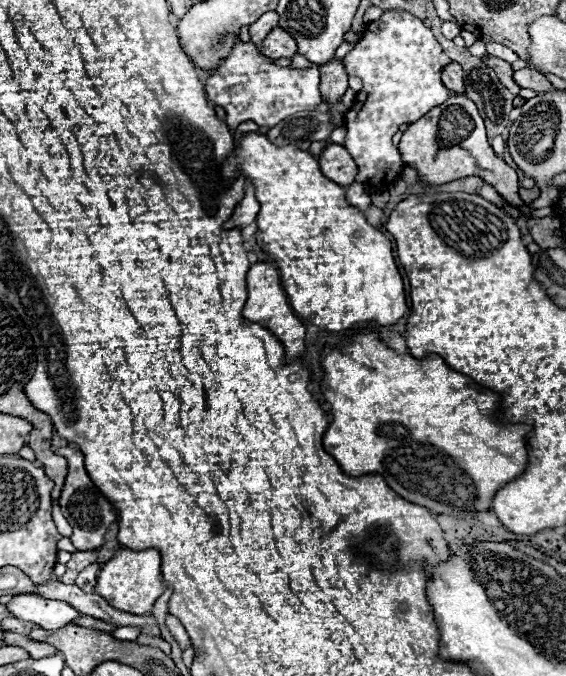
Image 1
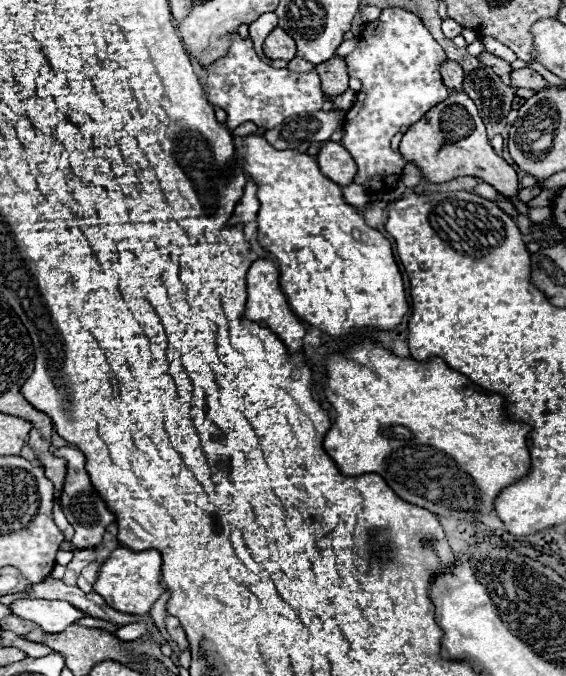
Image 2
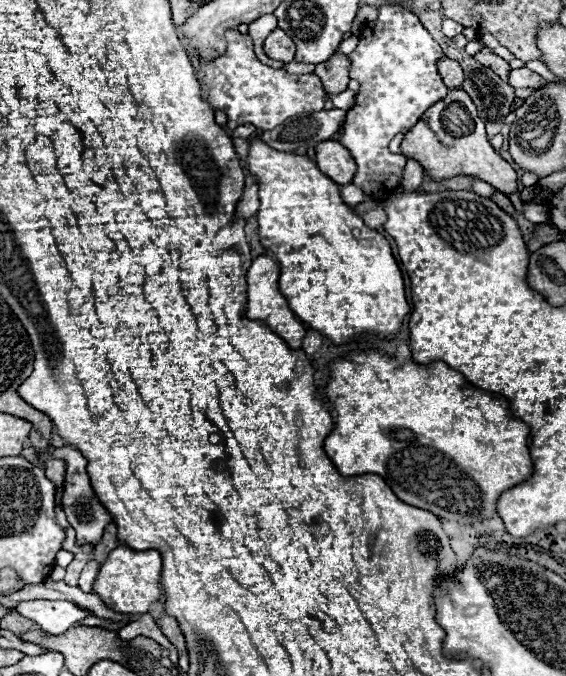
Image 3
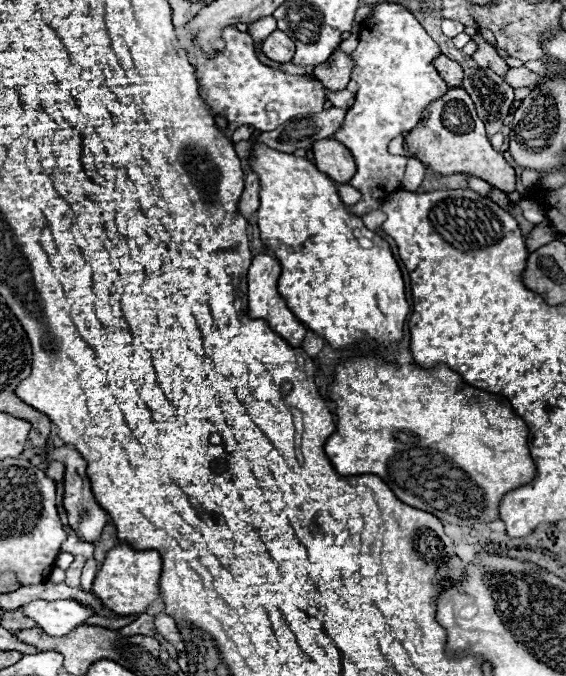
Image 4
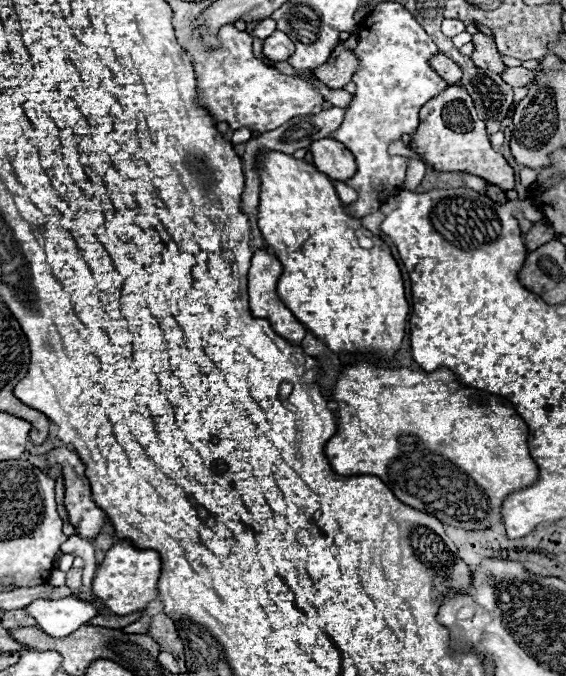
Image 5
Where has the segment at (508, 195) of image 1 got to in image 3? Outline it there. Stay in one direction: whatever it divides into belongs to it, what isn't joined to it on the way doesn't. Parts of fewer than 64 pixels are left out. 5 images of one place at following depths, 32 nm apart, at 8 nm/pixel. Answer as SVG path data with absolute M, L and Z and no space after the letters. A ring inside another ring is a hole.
M450 90L444 100L430 106L420 122L404 134L400 148L408 160L416 160L424 168L424 174L436 182L454 176L474 176L492 184L506 196L516 192L514 168L490 146L484 122L478 118L476 106L464 90Z

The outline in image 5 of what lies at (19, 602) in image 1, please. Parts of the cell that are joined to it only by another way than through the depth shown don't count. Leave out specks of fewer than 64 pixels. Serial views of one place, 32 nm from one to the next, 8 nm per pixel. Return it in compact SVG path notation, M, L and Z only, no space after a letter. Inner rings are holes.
M76 596L60 600L34 600L24 608L38 626L52 638L64 638L86 624L90 618L98 616L102 604L92 604Z

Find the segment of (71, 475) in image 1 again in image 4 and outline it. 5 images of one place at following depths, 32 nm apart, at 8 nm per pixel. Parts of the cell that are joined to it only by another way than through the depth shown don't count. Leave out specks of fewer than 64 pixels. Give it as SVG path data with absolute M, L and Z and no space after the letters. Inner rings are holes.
M62 446L62 448L54 448L52 452L48 452L48 458L60 460L66 466L66 474L64 474L64 510L68 514L68 524L76 530L76 536L82 542L96 542L102 534L102 528L110 522L108 512L96 502L92 488L90 488L90 480L86 476L86 460L80 456L78 450Z

